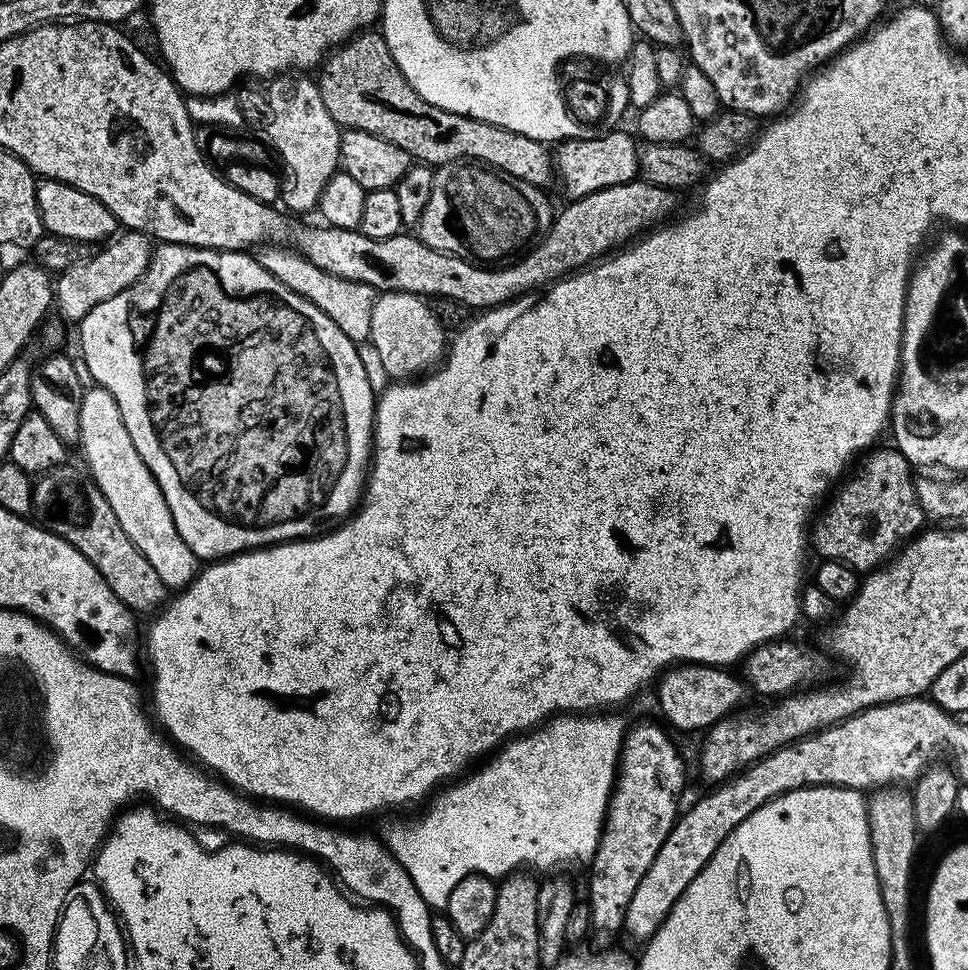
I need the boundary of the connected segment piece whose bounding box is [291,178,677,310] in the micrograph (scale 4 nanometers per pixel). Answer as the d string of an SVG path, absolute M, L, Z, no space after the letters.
M639 178L630 182L622 182L618 186L606 186L606 190L594 190L594 194L586 194L577 200L569 199L564 209L557 211L552 217L552 225L547 234L520 260L513 264L504 264L500 268L471 264L454 254L446 254L426 246L419 235L401 234L394 238L366 238L359 230L351 228L333 228L331 226L319 226L320 228L296 228L292 232L291 243L295 251L304 256L314 266L334 274L338 278L346 278L354 282L362 282L366 286L375 288L381 292L409 292L415 296L429 298L441 296L442 298L454 299L468 310L487 310L496 308L500 304L508 304L517 296L527 296L543 289L549 284L555 284L557 280L563 280L587 268L593 262L609 255L613 250L619 250L629 242L635 241L641 234L663 225L673 215L676 208L675 191L654 186L650 182Z

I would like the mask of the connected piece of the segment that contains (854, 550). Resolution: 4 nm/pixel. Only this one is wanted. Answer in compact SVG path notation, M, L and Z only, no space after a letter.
M895 446L880 447L873 447L839 481L810 528L810 544L820 558L837 560L861 574L887 564L926 524L916 493L914 465Z

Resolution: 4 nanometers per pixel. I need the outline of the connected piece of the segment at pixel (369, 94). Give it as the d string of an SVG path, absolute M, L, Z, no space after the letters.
M365 30L357 32L351 40L344 41L338 48L332 49L327 56L324 57L319 65L318 83L320 93L322 94L322 103L326 105L326 110L330 110L330 118L334 118L334 122L340 125L341 129L357 128L366 134L374 134L374 138L386 138L386 142L394 142L394 146L398 146L402 150L406 150L406 154L412 156L413 161L429 166L439 166L442 164L454 164L457 162L479 162L481 165L487 166L498 172L505 172L518 178L522 182L530 182L537 186L545 186L544 184L553 183L554 180L554 156L550 151L549 145L543 140L535 140L534 138L526 138L526 134L518 134L514 130L506 130L502 126L494 126L487 124L481 120L475 120L469 116L462 114L454 114L450 110L442 110L438 106L434 106L430 102L426 102L422 98L422 94L418 94L418 90L414 90L414 86L410 86L410 82L406 82L406 78L402 74L402 70L398 70L398 62L394 62L394 58L390 54L390 46L386 46L383 35L376 30Z

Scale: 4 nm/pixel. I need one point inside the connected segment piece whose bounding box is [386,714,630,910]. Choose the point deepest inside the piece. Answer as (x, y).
(539, 800)

